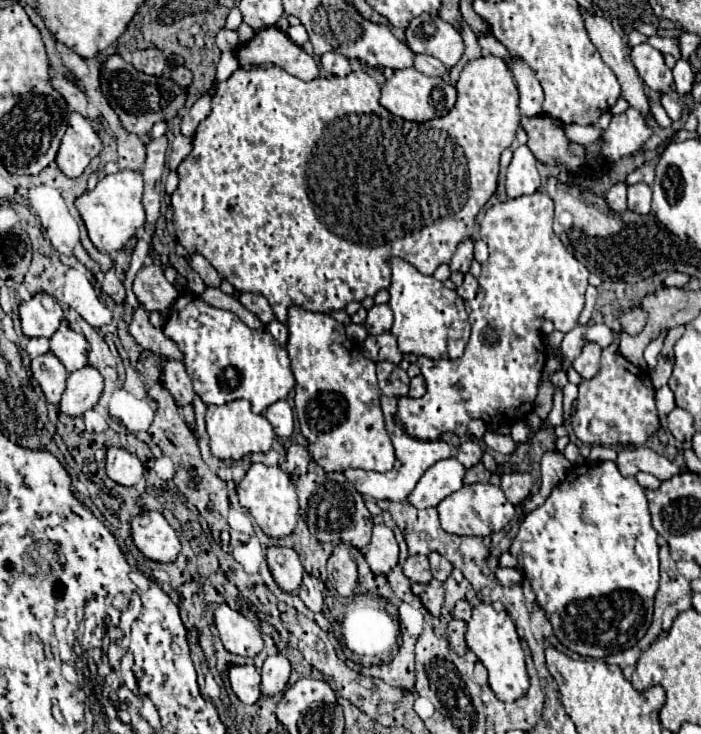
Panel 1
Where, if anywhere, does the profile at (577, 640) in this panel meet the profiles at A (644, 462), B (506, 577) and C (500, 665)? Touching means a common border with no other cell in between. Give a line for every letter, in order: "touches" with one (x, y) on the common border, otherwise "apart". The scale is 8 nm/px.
A: touches (622, 473)
B: touches (518, 570)
C: apart

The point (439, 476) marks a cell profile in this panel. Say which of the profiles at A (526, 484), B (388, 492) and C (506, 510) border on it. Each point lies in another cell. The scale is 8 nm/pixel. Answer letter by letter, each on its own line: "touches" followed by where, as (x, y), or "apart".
A: apart
B: touches (425, 471)
C: touches (449, 495)

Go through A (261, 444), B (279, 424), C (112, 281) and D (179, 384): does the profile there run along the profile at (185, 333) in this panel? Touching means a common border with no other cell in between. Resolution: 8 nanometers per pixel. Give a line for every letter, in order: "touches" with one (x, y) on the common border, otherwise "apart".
A: touches (238, 399)
B: touches (273, 403)
C: apart
D: touches (189, 377)

